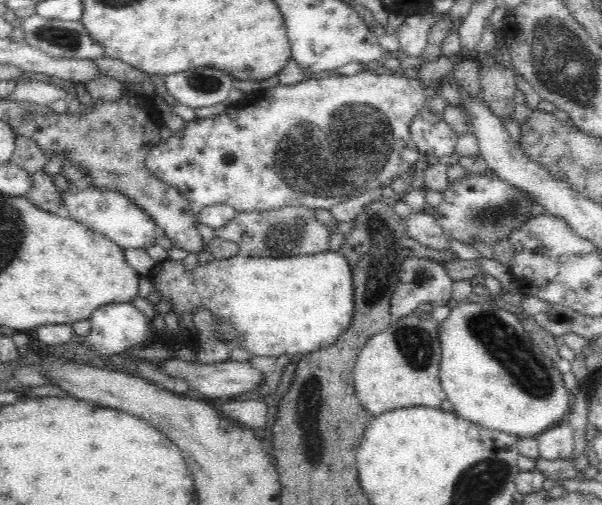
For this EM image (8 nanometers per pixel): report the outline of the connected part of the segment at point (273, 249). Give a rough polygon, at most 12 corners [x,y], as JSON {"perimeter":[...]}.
{"perimeter":[[314,210],[236,213],[214,237],[243,257],[327,251]]}

